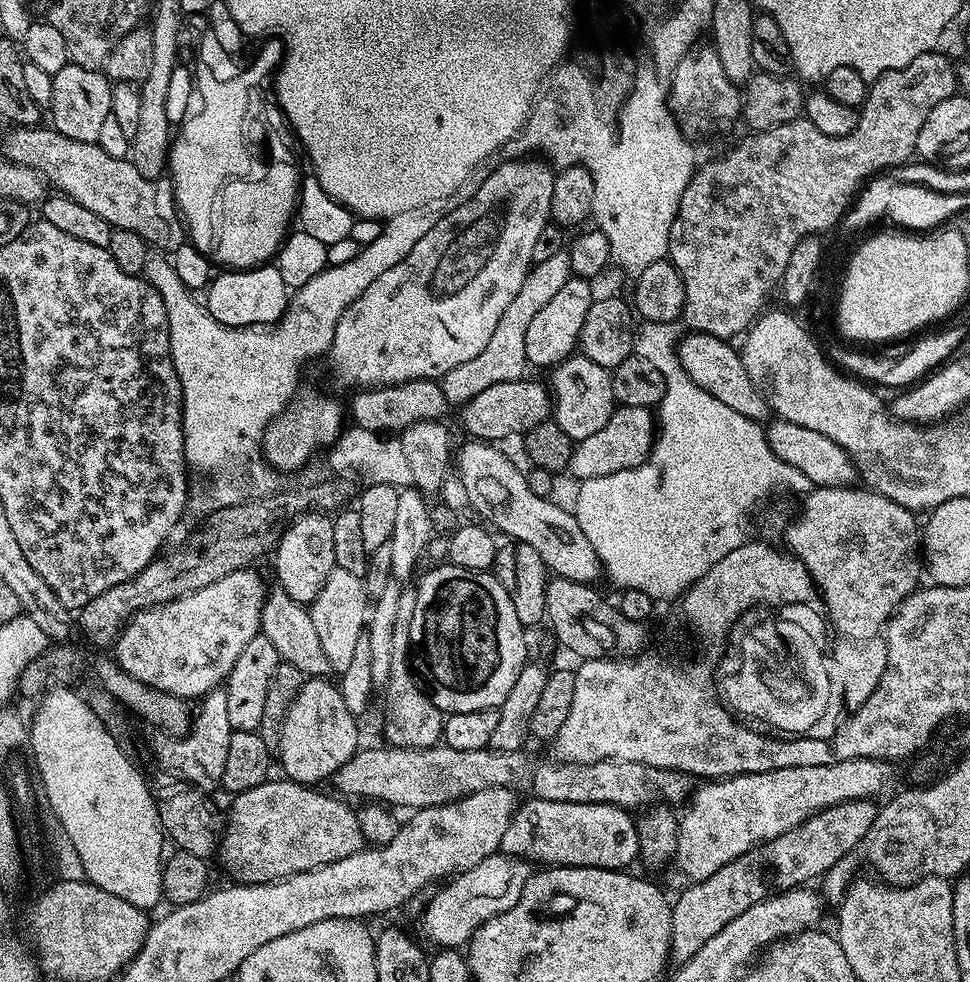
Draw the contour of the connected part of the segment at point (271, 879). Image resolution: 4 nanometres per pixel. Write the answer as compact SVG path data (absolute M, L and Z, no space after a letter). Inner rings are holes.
M270 778L262 786L254 786L254 790L231 797L228 824L226 820L218 840L218 857L239 883L275 884L287 876L350 858L350 854L365 847L356 812L348 809L343 799L287 778L279 779Z

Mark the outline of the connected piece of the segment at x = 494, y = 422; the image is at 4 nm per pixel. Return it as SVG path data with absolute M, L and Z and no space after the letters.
M528 379L498 382L494 386L486 386L482 394L474 394L474 398L470 398L467 404L459 409L460 420L469 432L468 436L485 442L500 442L498 440L508 440L511 436L520 438L543 420L549 419L554 408L549 389L545 385L543 388L536 380Z

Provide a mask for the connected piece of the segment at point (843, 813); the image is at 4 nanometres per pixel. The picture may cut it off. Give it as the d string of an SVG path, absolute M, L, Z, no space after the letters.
M847 800L829 808L815 812L811 818L805 820L794 830L782 834L764 844L757 844L746 854L734 858L734 862L726 862L722 870L710 874L710 878L697 880L687 885L688 889L677 900L671 901L672 917L670 918L670 956L677 965L685 964L698 950L702 950L705 942L710 942L722 926L730 926L738 914L746 914L750 906L776 896L780 892L788 892L791 888L811 885L811 880L819 881L838 861L851 857L866 838L870 826L874 826L874 818L878 811L877 805L872 800Z

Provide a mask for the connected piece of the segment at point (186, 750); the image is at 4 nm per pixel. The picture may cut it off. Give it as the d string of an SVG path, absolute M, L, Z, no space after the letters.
M223 687L206 693L199 704L194 712L192 727L185 736L157 735L156 756L172 771L169 773L187 780L201 792L208 794L211 793L211 788L220 788L222 769L226 767L226 754L230 750L230 738L234 729L230 726L230 718L226 714L226 694Z

